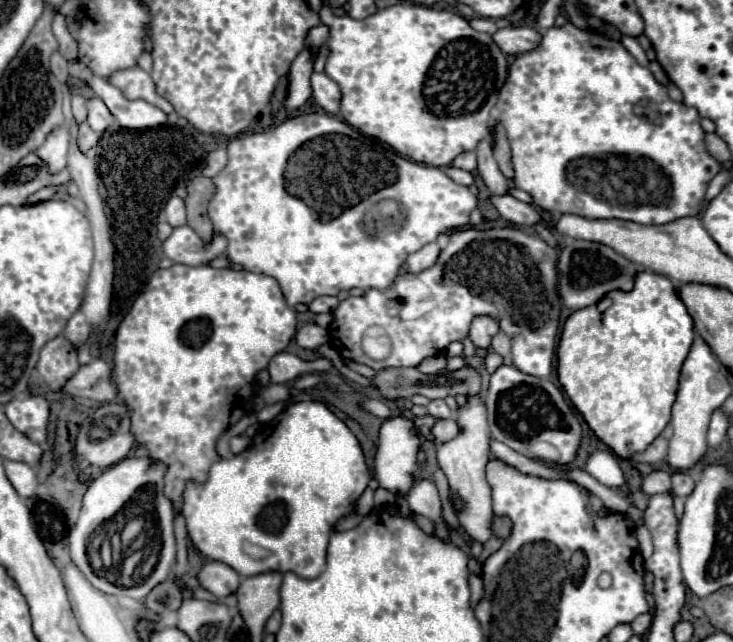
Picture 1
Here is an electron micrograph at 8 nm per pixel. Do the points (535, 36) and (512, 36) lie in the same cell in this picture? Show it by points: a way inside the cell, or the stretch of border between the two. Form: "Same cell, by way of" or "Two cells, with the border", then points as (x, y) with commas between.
Same cell, by way of (530, 34)

